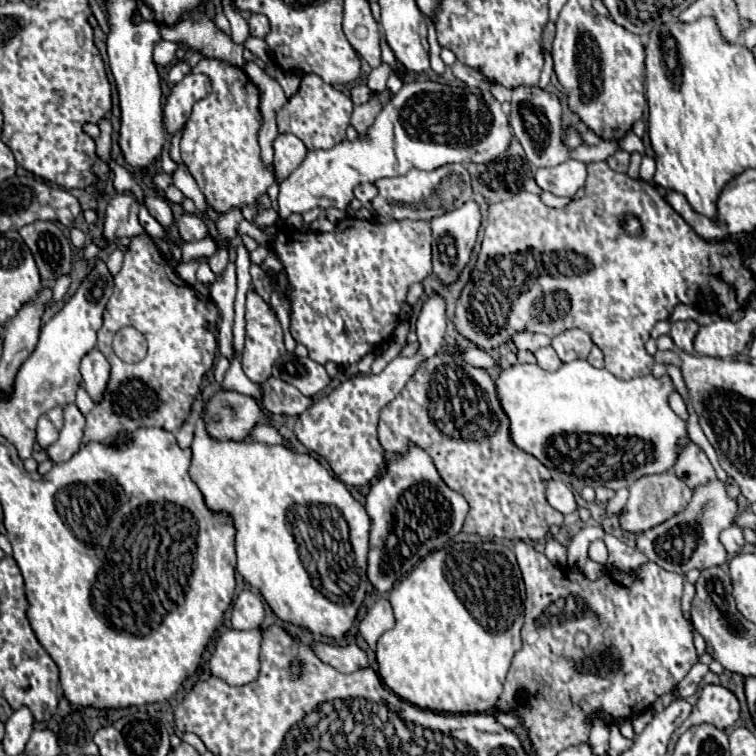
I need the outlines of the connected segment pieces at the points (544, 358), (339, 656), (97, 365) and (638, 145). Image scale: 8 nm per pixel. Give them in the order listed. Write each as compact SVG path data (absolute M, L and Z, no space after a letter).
M551 346L539 348L539 350L535 352L535 358L537 358L539 366L541 366L543 370L549 370L549 372L555 372L555 370L559 370L559 368L563 366L563 362L559 360L559 356L555 354L555 350L553 350Z
M311 642L311 650L319 660L325 664L333 666L335 670L343 674L351 674L357 668L369 666L365 652L357 644L347 644L347 646L335 646L335 644L325 644L325 642Z
M93 348L81 360L81 376L87 394L93 398L95 404L99 404L99 400L103 400L103 392L109 380L109 362L97 348Z
M627 132L627 136L619 142L619 146L625 150L625 152L643 152L643 142L641 138L637 138L633 132Z

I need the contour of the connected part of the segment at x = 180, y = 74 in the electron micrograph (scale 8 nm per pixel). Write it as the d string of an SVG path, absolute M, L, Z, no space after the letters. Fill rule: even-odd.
M185 60L173 64L173 66L171 66L171 72L169 72L169 86L181 82L189 72L191 72L191 68L189 68L189 64L187 64Z

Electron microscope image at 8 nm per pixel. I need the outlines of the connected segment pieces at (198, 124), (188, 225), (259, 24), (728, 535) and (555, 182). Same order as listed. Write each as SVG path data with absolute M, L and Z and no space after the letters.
M201 60L195 66L195 72L207 74L211 84L213 84L213 94L209 94L207 98L199 100L193 106L191 118L185 122L183 126L183 134L181 134L181 156L183 162L187 166L187 170L191 172L191 176L195 178L197 186L201 188L201 192L207 198L207 204L217 210L217 212L227 212L233 206L247 206L253 204L257 200L259 194L263 194L275 180L271 176L269 170L263 170L261 158L259 158L259 142L257 142L257 132L263 124L263 116L261 116L261 94L259 88L249 80L249 76L245 74L243 68L235 68L233 64L223 64L223 60Z
M181 214L175 220L175 226L177 226L183 242L197 242L197 240L203 240L209 234L207 224L199 214Z
M253 14L253 16L249 18L249 28L251 28L251 36L265 38L267 32L269 32L269 20L267 20L267 16L263 16L263 14Z
M731 524L723 534L721 534L721 542L725 546L725 550L729 552L729 556L735 556L743 550L745 546L745 538L743 538L743 528Z
M567 160L553 168L539 168L535 172L535 182L557 196L573 196L587 178L587 166L579 160Z

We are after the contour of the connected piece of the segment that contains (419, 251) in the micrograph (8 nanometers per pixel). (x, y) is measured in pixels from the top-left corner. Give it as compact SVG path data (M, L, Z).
M347 216L329 234L283 228L271 246L289 278L291 288L291 334L309 350L317 364L333 360L341 368L359 362L367 352L385 344L399 322L407 288L431 274L431 228L423 220L393 220L387 224Z

